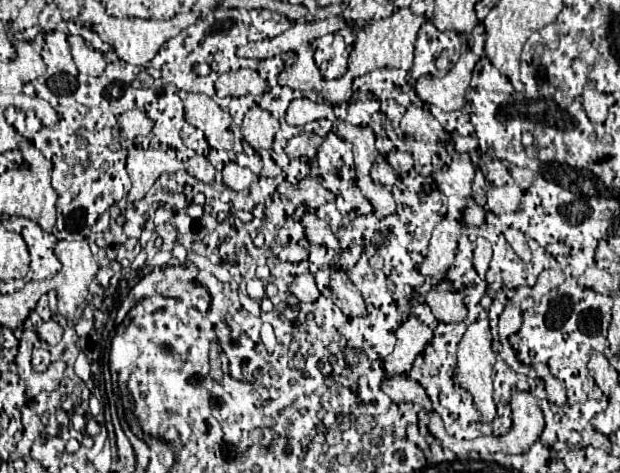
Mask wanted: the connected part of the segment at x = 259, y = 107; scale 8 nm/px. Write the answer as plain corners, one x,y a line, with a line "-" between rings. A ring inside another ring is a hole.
278,85
277,88
272,87
269,92
261,95
261,100
255,103
245,114
240,128
243,140
247,141
250,145
244,142
244,153
246,155
250,154
250,159
252,158
251,169
257,175
263,169
263,162
264,169
262,175
265,174
266,162
271,159
270,150
272,142
275,134
280,129
280,123
277,124
277,118
273,115
273,112
286,112
289,105
287,103
291,101
289,97
290,99
291,97
301,97
301,92
298,91
290,92
290,94
288,91
284,91
285,93
283,94
283,91
281,92
283,88
-
281,94
285,95
285,100
283,98
282,100
278,99
278,97
281,97
-
273,107
279,107
280,110
275,111

